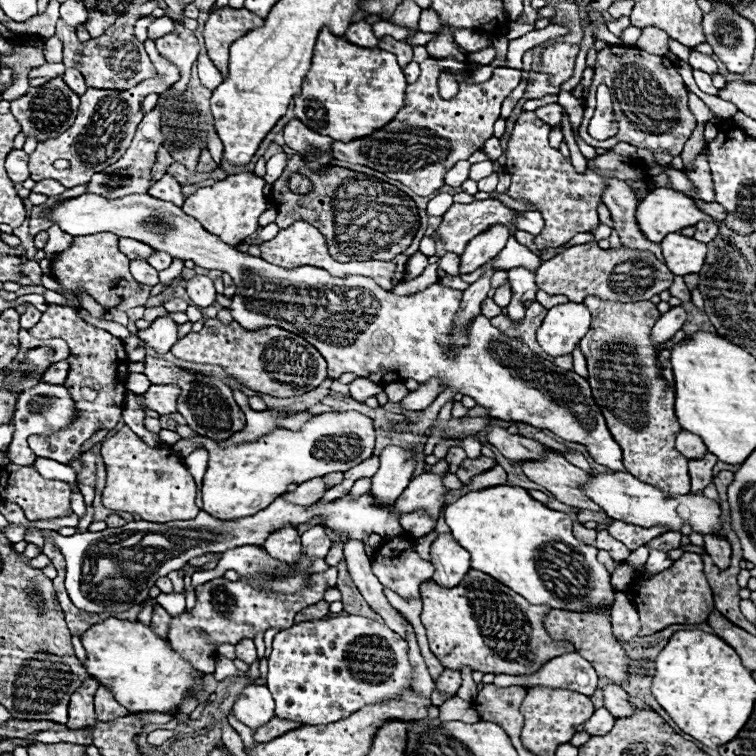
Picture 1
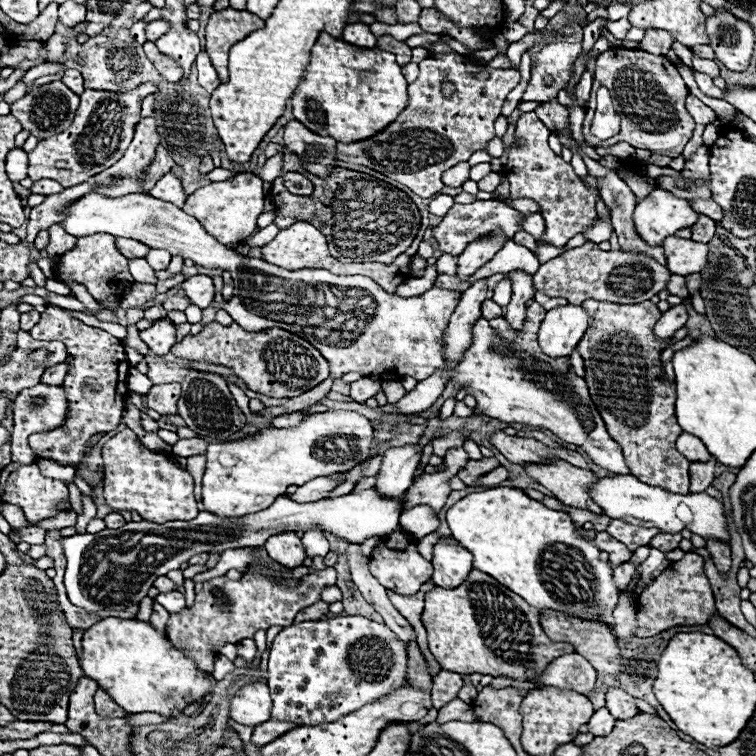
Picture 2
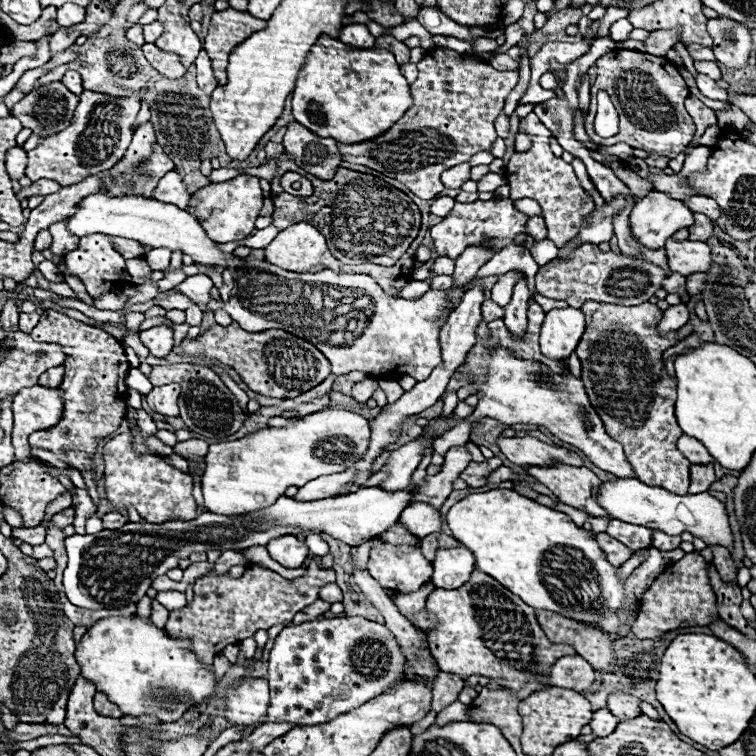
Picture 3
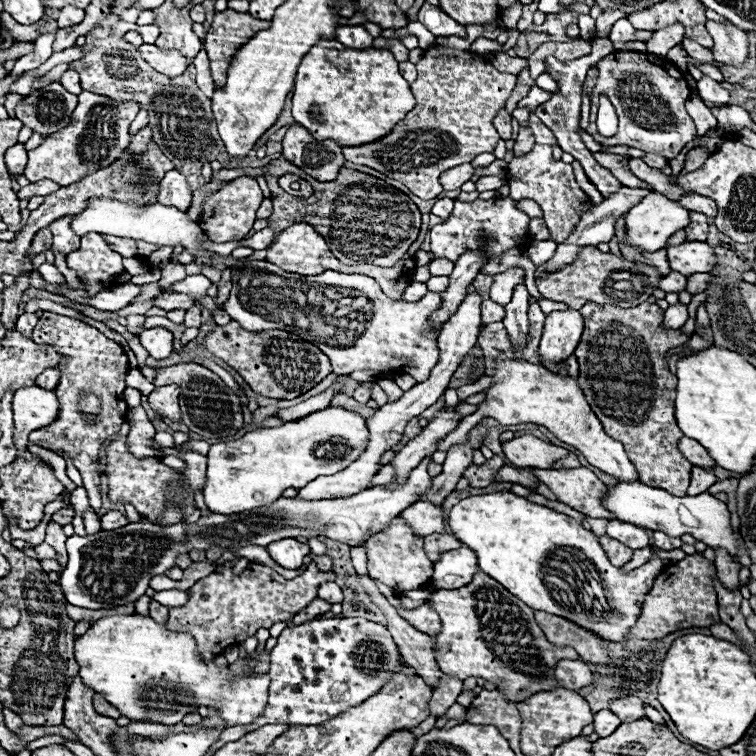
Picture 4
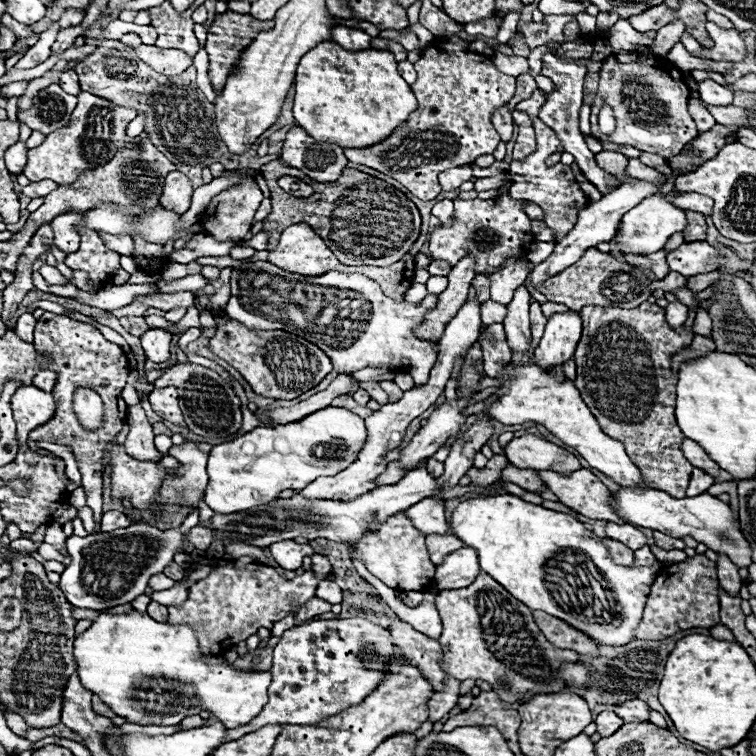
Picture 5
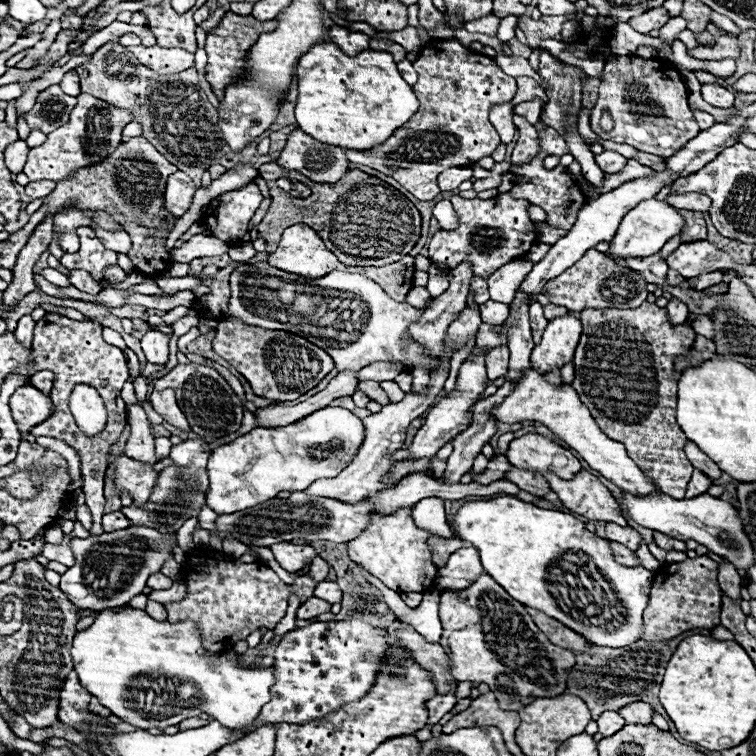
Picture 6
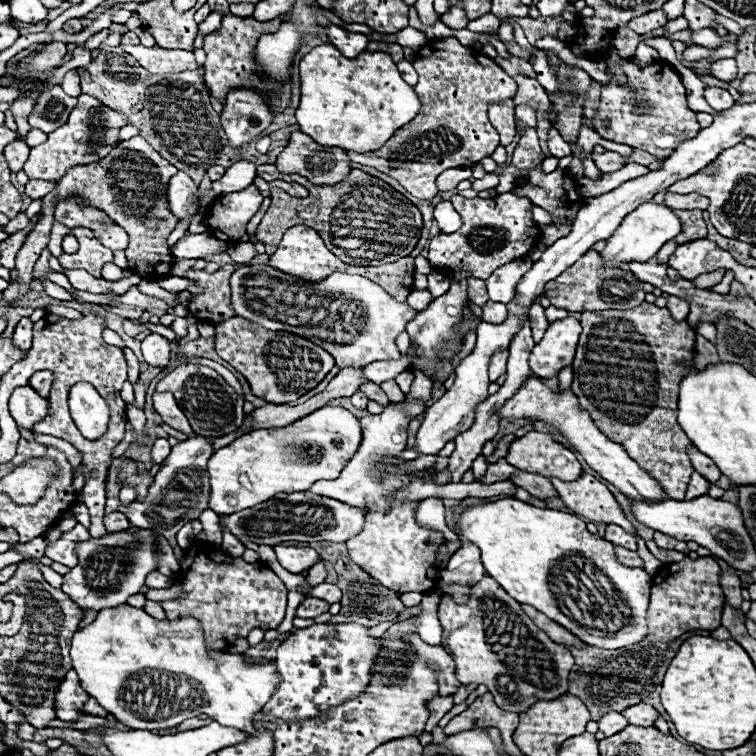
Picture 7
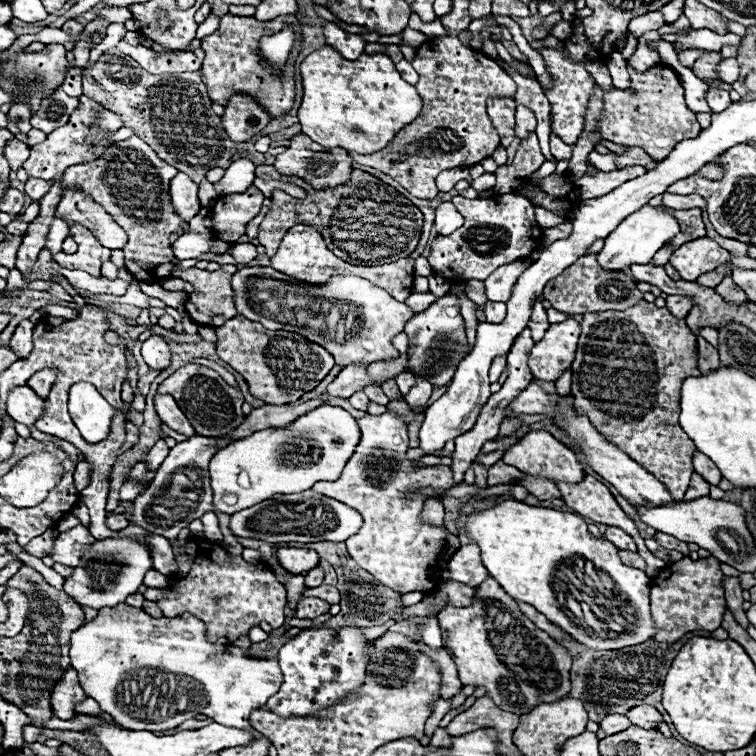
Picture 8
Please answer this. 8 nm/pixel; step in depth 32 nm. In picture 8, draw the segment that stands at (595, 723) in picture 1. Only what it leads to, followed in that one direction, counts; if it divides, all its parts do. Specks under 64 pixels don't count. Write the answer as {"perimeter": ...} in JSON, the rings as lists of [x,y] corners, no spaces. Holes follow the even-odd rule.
{"perimeter":[[[608,714],[600,722],[600,728],[606,732],[606,736],[612,736],[614,732],[622,732],[622,728],[628,728],[630,720],[624,714]]]}

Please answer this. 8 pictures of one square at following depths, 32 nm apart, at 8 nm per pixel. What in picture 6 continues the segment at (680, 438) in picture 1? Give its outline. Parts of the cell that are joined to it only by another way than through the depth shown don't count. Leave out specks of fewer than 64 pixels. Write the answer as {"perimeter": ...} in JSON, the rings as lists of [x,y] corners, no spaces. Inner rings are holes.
{"perimeter":[[[688,440],[686,446],[684,446],[684,452],[686,452],[688,460],[692,462],[692,466],[698,468],[700,472],[706,472],[706,476],[710,476],[712,480],[716,480],[716,478],[720,476],[720,468],[718,468],[694,442]]]}

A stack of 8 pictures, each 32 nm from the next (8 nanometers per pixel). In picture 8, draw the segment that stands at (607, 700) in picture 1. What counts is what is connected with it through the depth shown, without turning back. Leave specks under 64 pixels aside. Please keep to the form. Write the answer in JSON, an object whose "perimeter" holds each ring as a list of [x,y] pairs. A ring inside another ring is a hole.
{"perimeter":[[[640,704],[640,706],[630,708],[626,712],[626,716],[630,718],[632,724],[638,724],[640,728],[656,728],[658,722],[662,720],[662,714],[656,708],[648,706],[648,704]]]}

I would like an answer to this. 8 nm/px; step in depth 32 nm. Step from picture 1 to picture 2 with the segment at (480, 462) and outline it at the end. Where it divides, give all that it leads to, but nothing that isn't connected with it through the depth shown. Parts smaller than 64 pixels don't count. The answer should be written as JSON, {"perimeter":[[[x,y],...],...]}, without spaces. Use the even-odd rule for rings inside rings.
{"perimeter":[[[482,458],[482,460],[468,460],[466,462],[466,466],[458,472],[458,478],[464,482],[464,484],[468,484],[468,486],[472,486],[474,484],[474,480],[478,478],[478,476],[482,476],[482,474],[488,474],[490,470],[494,470],[498,466],[498,460],[496,458]]]}

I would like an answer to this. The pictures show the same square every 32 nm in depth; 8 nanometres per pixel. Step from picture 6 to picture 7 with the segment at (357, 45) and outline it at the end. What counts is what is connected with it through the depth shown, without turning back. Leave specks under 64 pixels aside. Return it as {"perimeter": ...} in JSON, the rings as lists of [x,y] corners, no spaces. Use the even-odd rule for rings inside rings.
{"perimeter":[[[336,24],[326,26],[326,36],[328,36],[328,42],[334,44],[346,58],[358,56],[368,46],[368,36],[366,34],[348,32],[348,30],[344,30],[344,28],[336,26]]]}

